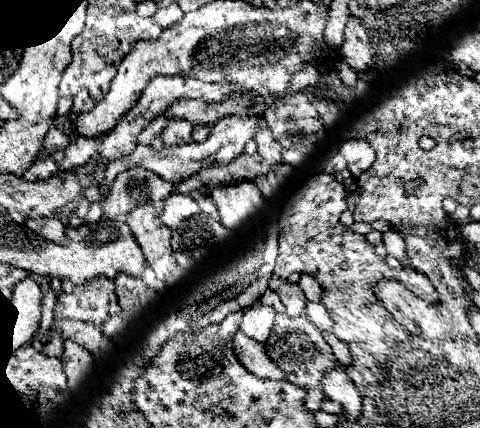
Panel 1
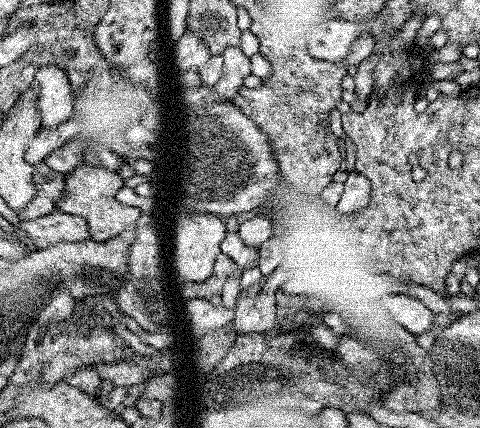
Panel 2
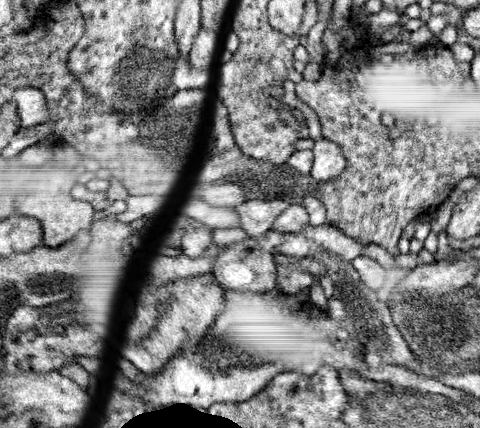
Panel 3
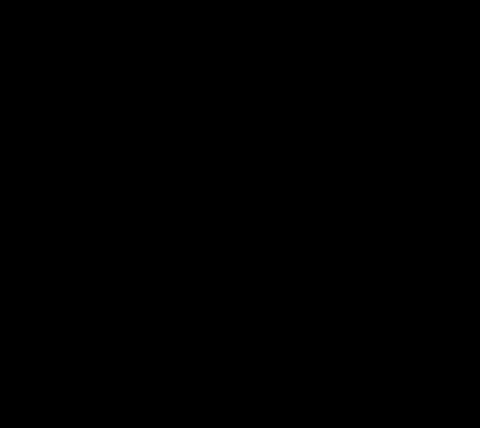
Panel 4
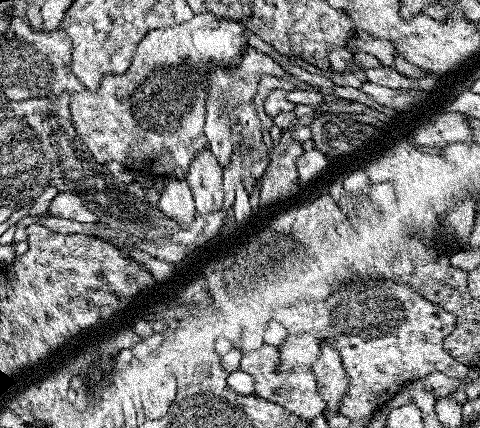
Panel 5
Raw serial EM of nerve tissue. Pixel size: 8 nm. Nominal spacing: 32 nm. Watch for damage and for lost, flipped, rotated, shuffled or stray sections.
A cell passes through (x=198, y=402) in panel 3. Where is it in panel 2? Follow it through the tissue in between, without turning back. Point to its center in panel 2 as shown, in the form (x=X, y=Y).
(x=229, y=399)

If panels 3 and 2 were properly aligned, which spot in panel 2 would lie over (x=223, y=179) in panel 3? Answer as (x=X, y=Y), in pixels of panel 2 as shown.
(x=258, y=211)

